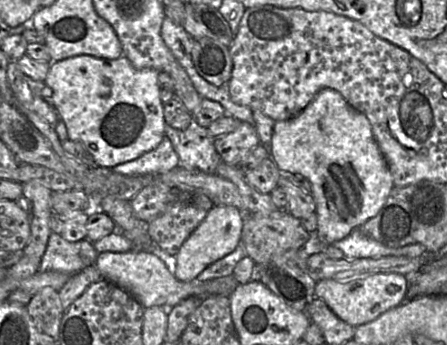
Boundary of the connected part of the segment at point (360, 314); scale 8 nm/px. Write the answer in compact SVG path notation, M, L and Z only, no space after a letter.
M376 273L347 281L323 279L316 282L314 296L322 299L340 319L352 326L362 325L401 305L407 299L408 280L397 273Z

